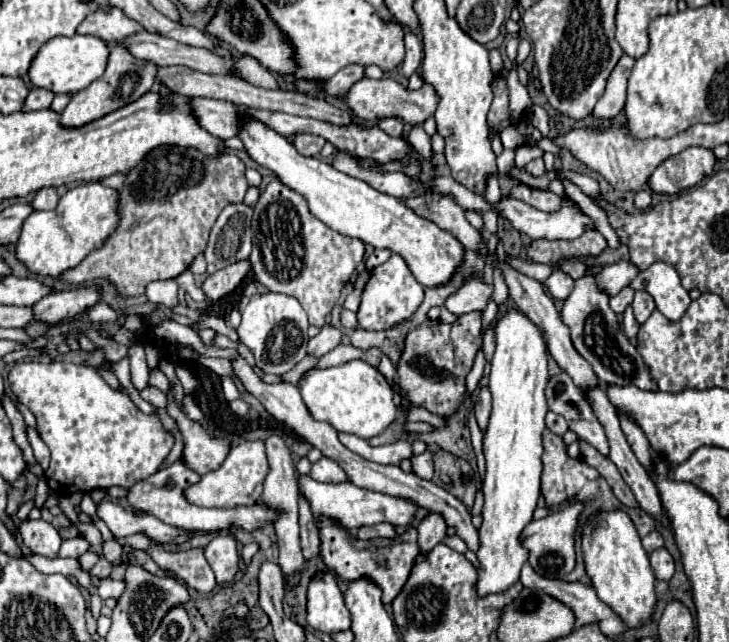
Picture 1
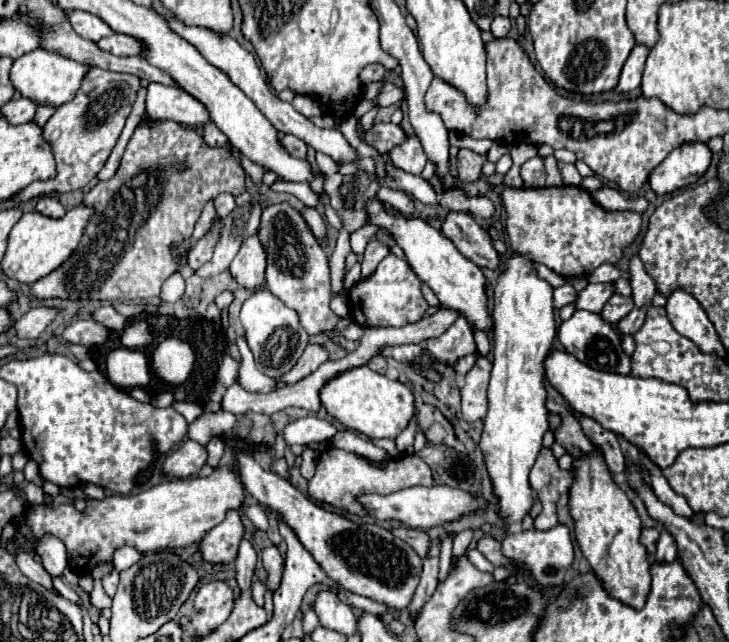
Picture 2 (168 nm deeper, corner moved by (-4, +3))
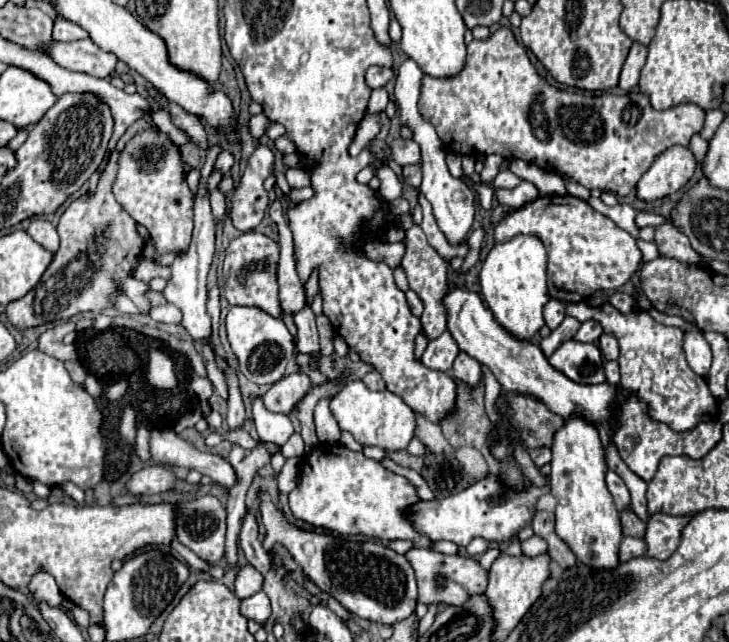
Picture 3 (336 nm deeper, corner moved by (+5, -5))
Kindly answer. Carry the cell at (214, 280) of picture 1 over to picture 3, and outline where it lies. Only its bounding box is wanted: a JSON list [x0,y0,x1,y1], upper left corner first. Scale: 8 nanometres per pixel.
[224,231,296,337]

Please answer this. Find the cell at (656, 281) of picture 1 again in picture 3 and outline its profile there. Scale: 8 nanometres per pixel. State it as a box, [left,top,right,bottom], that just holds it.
[684,331,712,377]

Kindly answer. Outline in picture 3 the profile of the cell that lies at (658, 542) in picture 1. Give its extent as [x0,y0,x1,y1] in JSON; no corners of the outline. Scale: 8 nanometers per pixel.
[620,537,646,561]

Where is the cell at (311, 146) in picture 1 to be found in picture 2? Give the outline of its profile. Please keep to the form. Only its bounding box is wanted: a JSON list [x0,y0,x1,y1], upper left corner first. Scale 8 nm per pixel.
[279,135,307,159]

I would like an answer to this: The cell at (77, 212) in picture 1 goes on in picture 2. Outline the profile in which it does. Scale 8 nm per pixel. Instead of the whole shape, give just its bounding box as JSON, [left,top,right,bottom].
[1,205,91,285]

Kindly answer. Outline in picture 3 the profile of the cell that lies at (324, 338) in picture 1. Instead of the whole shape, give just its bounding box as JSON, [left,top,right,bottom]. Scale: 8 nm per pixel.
[264,371,310,413]

